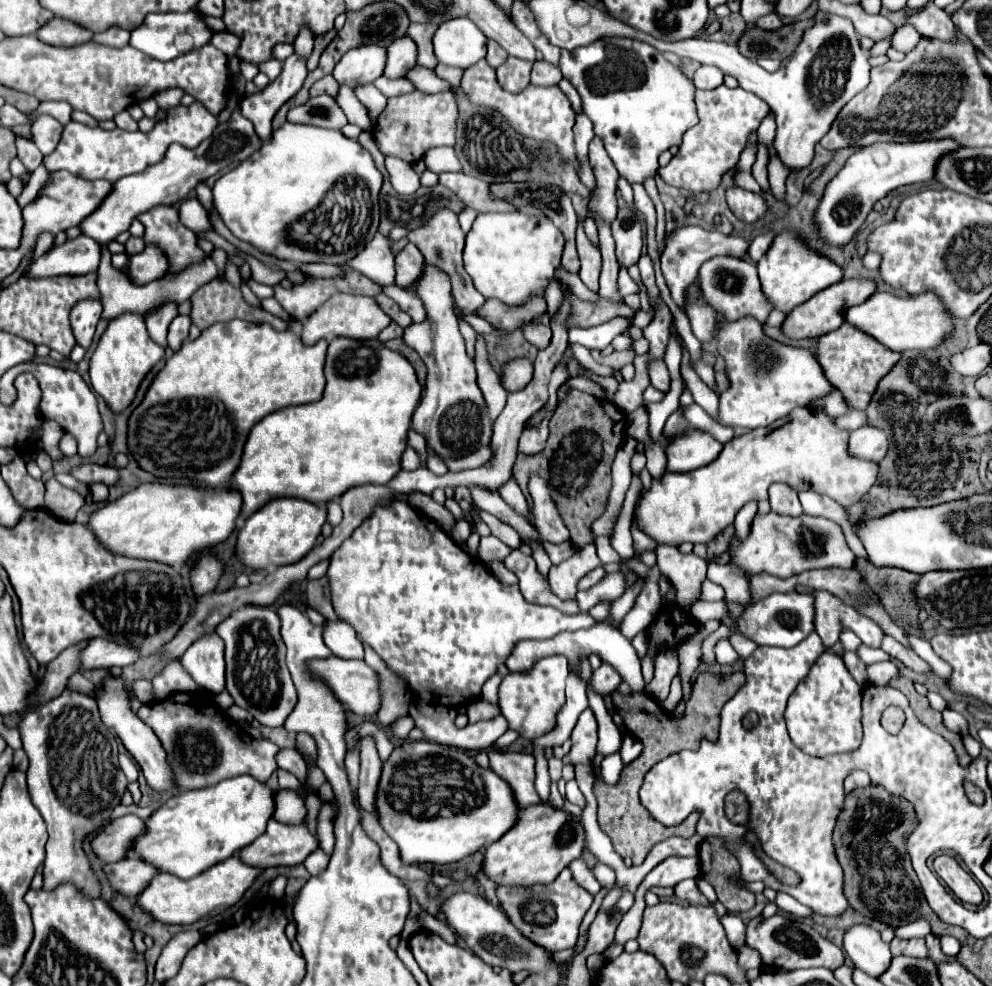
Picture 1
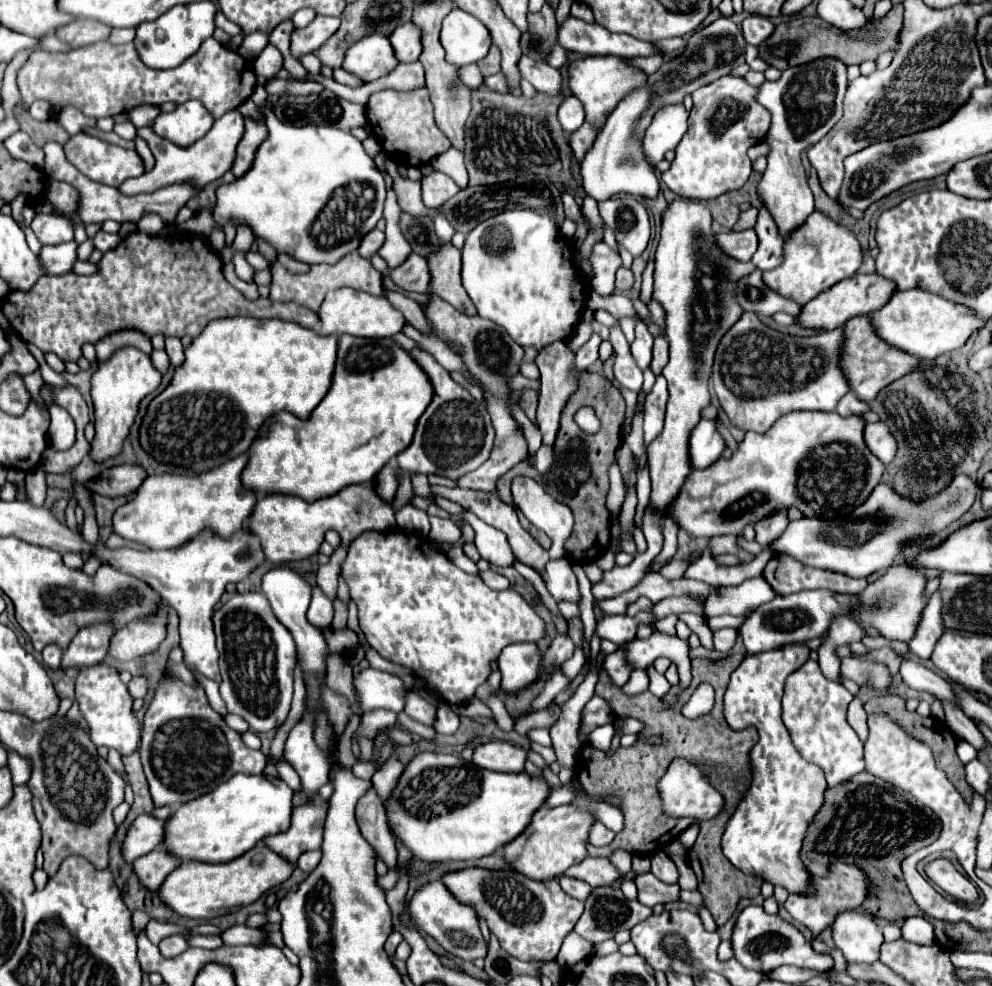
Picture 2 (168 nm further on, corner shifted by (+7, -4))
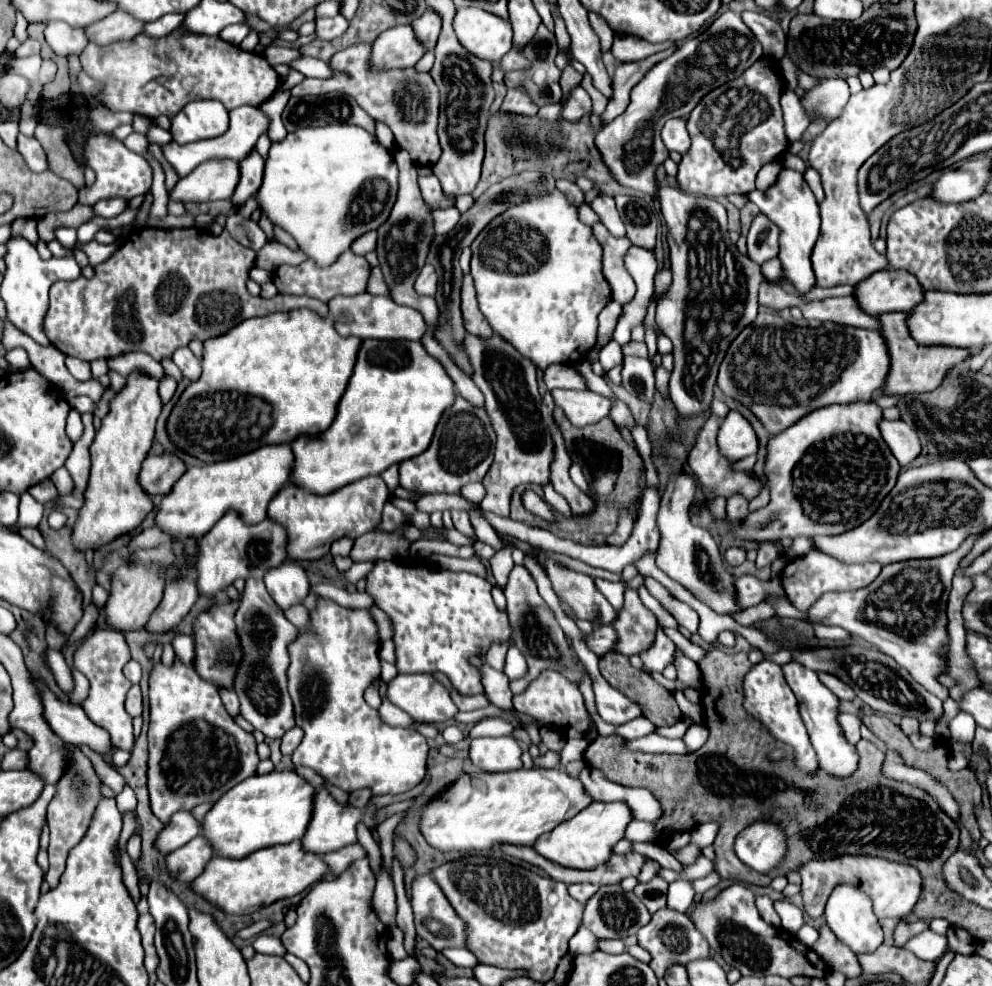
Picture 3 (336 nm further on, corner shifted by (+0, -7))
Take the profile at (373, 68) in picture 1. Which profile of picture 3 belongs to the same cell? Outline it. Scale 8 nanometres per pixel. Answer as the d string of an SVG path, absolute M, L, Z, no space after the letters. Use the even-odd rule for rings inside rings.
M396 25L384 31L372 45L372 65L378 69L400 69L414 67L418 59L426 53L420 45L412 25Z

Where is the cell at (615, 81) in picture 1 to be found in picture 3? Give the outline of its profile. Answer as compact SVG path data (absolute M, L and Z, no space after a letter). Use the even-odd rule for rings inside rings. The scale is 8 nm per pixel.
M684 119L666 121L666 125L662 129L662 139L670 151L686 153L690 149L690 135L686 131L686 121Z

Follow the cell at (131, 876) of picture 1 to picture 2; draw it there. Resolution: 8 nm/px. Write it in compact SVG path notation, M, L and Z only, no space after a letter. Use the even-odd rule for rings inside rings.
M155 848L153 852L137 858L133 862L133 870L141 882L141 886L145 886L147 890L155 892L157 886L161 886L163 878L173 872L177 868L177 862L173 862L173 858L169 858L169 854L165 854L165 850Z

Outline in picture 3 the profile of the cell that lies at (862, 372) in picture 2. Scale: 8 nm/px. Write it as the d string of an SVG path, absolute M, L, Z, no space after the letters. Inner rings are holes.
M884 313L880 317L884 321L884 335L890 347L892 357L892 369L888 375L888 381L882 387L882 393L894 393L894 395L906 395L906 393L924 393L934 391L938 385L942 385L946 373L960 365L964 359L972 357L972 349L956 349L948 345L920 345L914 341L908 329L908 313Z

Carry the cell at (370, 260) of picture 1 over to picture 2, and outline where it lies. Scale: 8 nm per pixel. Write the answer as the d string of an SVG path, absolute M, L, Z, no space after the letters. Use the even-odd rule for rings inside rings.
M389 290L385 296L393 304L393 308L397 308L405 316L405 320L409 324L413 324L415 328L419 328L421 332L427 334L427 322L425 322L427 318L423 316L423 310L421 310L421 306L415 300L403 296L401 292L393 292L393 290Z

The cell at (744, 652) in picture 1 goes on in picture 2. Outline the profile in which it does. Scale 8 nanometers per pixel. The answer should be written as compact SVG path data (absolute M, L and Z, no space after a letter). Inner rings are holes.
M721 628L721 630L713 632L715 650L719 650L719 652L729 652L735 646L735 640L737 640L737 630L733 630L733 628Z

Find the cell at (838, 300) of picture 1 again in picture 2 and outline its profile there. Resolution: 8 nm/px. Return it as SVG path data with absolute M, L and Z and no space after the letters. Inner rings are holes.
M857 274L849 280L841 280L839 284L831 286L829 290L821 292L817 298L813 298L811 302L807 302L799 316L795 318L795 324L799 328L815 328L815 330L835 330L839 326L843 326L849 318L853 316L863 316L869 314L877 308L881 308L889 294L893 294L895 290L895 282L881 278L879 274Z

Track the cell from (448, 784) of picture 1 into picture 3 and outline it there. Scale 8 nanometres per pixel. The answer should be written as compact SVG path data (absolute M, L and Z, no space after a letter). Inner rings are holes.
M516 769L516 771L508 771L508 773L478 773L478 775L462 775L452 787L448 787L440 799L432 801L430 805L426 805L424 809L424 815L422 815L422 823L420 823L420 831L424 833L426 841L436 847L436 849L442 849L442 851L452 851L452 849L458 849L458 851L468 851L468 849L476 849L476 851L482 851L482 849L490 849L498 843L514 843L514 845L534 845L534 841L542 835L542 833L548 833L552 831L556 825L560 825L562 821L568 821L572 819L574 815L578 815L582 809L586 809L588 805L592 803L592 797L586 793L584 785L580 783L580 779L574 779L570 777L566 771L560 771L560 769Z

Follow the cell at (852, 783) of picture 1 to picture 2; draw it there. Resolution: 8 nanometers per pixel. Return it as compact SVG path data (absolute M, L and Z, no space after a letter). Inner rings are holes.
M807 660L785 682L783 724L797 752L811 764L823 768L829 788L851 780L865 770L863 742L847 722L847 706L853 696L839 682L827 680L817 662Z

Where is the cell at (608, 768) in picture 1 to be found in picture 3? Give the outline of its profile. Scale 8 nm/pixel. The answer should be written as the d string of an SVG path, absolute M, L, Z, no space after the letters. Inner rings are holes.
M679 720L673 726L657 727L655 733L658 735L670 738L670 739L681 739L688 727L682 720Z

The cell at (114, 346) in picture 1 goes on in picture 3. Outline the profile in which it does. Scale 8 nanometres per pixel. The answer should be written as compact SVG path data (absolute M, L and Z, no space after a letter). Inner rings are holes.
M132 373L126 381L126 387L110 403L110 413L102 419L102 427L98 429L90 447L90 479L84 491L84 505L78 511L78 519L72 527L72 543L76 551L96 551L98 547L112 543L116 537L138 529L154 511L154 503L138 483L140 469L134 467L136 463L142 465L154 441L156 421L162 411L158 381L142 373Z

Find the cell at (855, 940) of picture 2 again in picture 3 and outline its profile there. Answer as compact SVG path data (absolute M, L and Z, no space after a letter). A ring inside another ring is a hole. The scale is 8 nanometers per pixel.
M836 885L836 889L832 891L832 895L826 903L824 919L826 919L828 927L834 931L834 935L844 945L848 945L854 953L872 953L872 949L878 949L884 939L882 927L878 925L878 919L872 911L870 897L856 885Z

